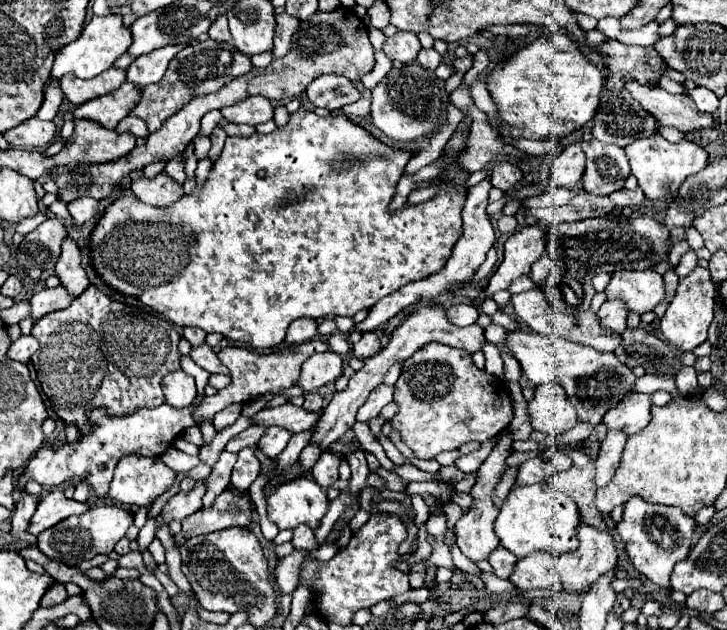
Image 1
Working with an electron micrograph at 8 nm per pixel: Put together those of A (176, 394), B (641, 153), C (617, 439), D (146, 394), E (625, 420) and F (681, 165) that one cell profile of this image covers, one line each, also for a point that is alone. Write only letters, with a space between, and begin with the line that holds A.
A
B F
C
D
E

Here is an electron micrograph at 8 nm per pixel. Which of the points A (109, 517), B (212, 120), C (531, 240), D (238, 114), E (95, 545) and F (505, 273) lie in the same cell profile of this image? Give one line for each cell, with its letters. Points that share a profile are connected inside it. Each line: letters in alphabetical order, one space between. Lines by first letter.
A E
B
C F
D

